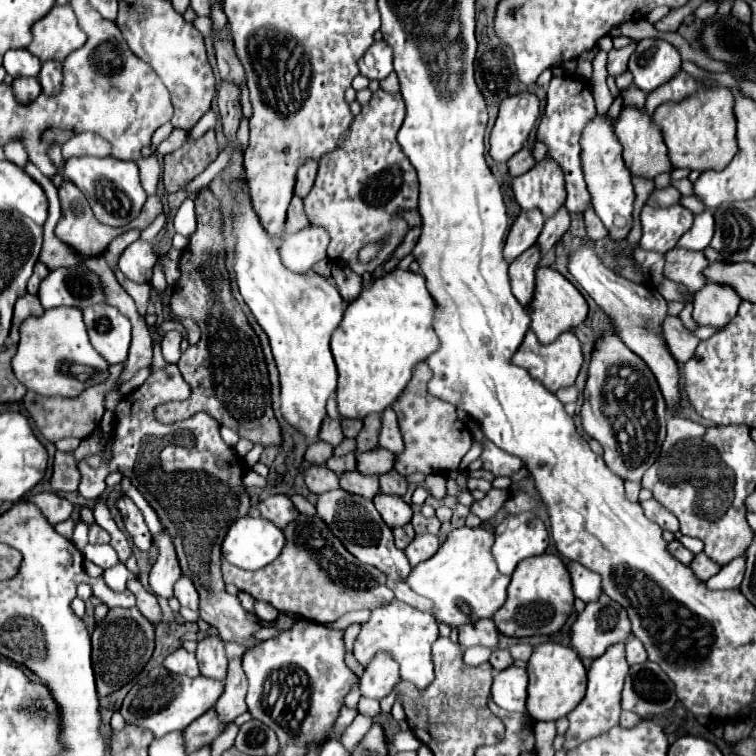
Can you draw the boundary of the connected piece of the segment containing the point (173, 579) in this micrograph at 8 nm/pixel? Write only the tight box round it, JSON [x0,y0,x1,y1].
[149,531,183,599]

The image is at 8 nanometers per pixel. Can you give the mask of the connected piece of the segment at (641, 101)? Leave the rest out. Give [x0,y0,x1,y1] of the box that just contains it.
[621,85,645,107]

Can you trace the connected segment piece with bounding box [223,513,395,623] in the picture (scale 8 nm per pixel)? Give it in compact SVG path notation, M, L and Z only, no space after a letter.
M299 513L283 533L287 543L273 563L257 571L245 571L223 561L223 581L233 583L257 601L271 603L281 613L299 615L315 623L333 623L349 611L373 611L395 601L393 591L387 587L387 575L371 565L361 565L343 543L331 535L331 529L323 525L319 515L309 517Z

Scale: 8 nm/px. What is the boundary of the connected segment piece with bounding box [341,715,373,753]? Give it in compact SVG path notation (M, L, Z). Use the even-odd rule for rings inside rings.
M357 715L355 721L345 729L345 733L343 733L343 737L341 737L343 747L345 747L349 753L355 751L355 747L359 745L359 739L363 739L363 735L367 735L367 731L371 729L371 725L373 725L373 719L365 717L365 715Z

